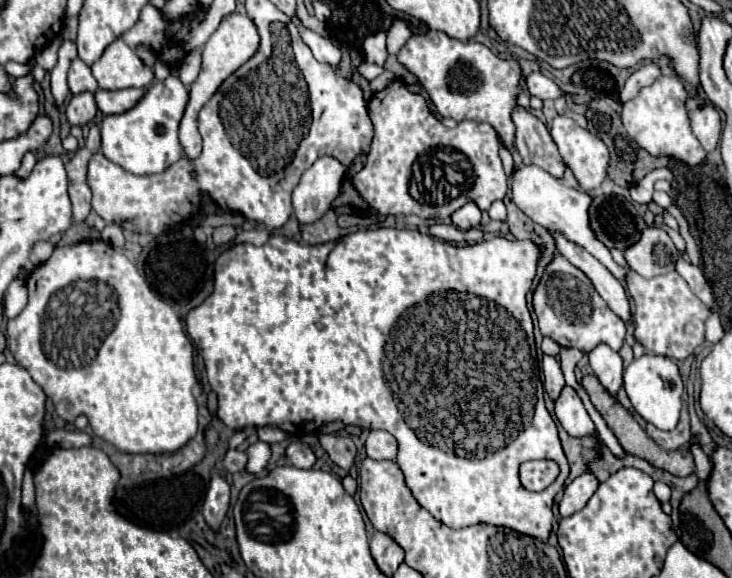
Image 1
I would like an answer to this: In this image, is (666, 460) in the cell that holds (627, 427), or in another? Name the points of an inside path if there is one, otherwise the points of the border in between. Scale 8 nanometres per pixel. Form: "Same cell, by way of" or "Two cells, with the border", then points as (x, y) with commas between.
Same cell, by way of (645, 443)

